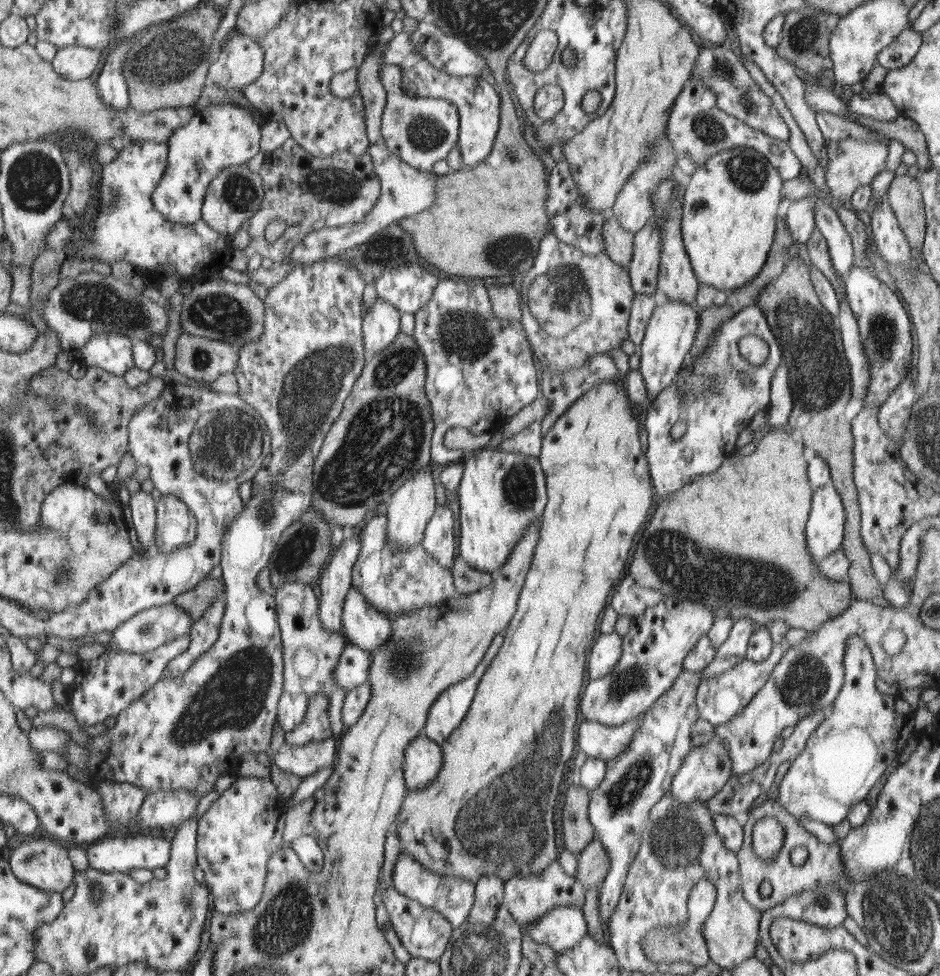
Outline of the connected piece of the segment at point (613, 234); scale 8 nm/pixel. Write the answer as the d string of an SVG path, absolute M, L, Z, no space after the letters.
M612 215L603 226L605 255L621 268L629 268L635 234L625 230Z

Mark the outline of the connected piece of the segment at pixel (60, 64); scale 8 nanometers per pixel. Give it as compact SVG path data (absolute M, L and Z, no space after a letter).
M72 45L58 49L52 59L55 71L68 80L84 80L94 74L102 50Z

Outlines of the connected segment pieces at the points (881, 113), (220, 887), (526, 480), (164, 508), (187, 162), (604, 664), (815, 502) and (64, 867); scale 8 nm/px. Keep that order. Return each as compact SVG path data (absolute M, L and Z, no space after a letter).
M882 92L871 93L867 99L853 94L849 99L848 107L857 114L864 114L864 116L886 122L894 121L900 116L892 99Z
M238 776L197 819L197 864L212 889L214 910L233 915L252 910L263 898L268 859L283 848L288 808L270 778Z
M485 445L468 460L462 459L462 480L457 492L460 501L460 544L464 562L480 572L496 575L510 559L524 530L543 517L546 505L544 472L536 456L520 452L500 452Z
M162 494L156 508L156 550L172 553L188 547L198 535L198 520L175 494Z
M228 102L211 104L197 111L191 122L167 140L168 168L152 194L152 203L173 224L194 224L202 218L204 199L212 180L229 167L246 164L258 154L260 124L246 108Z
M614 631L596 638L592 654L588 656L588 676L590 679L602 678L614 670L623 656L623 636Z
M832 482L814 488L811 512L805 528L808 551L819 564L842 547L846 512L840 493Z
M32 842L34 852L42 852L42 856L30 856L22 848L16 848L9 859L11 870L20 882L30 884L34 888L44 890L44 892L60 892L66 890L74 880L75 870L72 861L66 854L59 858L59 853L55 853L52 844L42 844L42 842Z

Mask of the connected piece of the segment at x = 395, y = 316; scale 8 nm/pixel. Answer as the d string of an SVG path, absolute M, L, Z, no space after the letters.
M376 300L369 308L364 320L364 345L370 359L376 353L388 348L388 345L399 334L402 314L392 304L384 300Z

